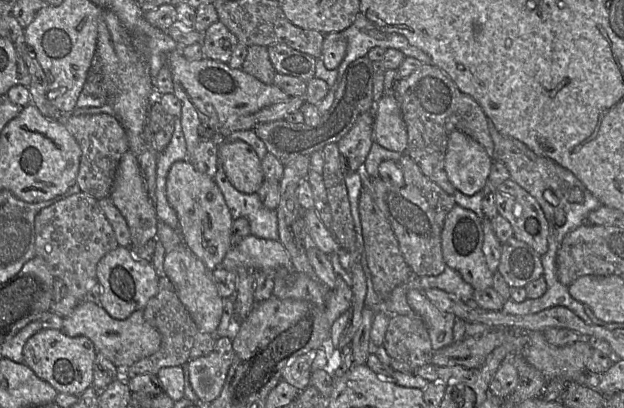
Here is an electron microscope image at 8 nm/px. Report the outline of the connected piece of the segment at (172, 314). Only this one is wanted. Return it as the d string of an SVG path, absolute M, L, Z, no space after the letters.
M166 276L160 277L158 291L144 308L145 320L155 327L161 334L161 346L154 354L144 357L125 369L121 369L123 378L127 379L135 374L155 374L166 366L184 366L190 359L191 349L199 329L192 319L190 313L180 301L175 287L171 280Z

